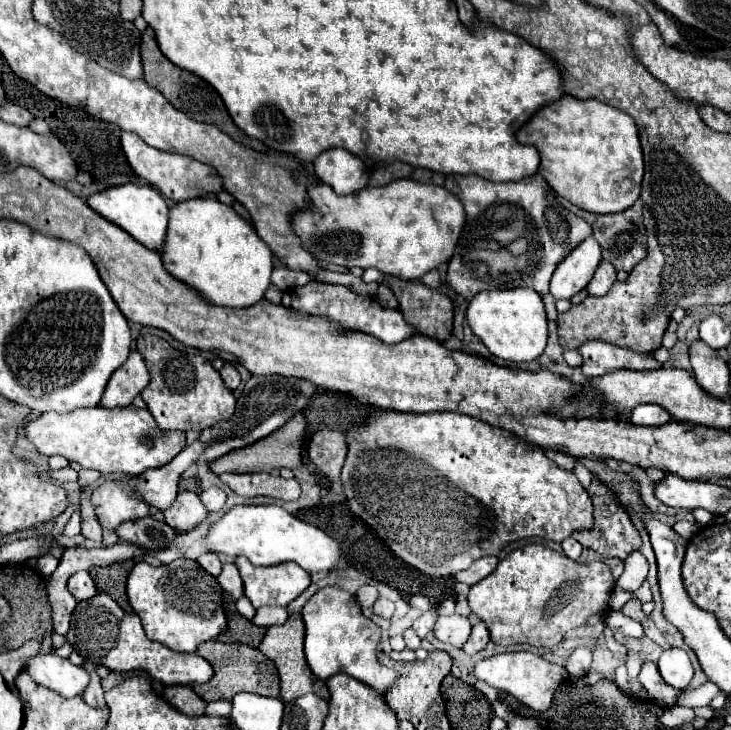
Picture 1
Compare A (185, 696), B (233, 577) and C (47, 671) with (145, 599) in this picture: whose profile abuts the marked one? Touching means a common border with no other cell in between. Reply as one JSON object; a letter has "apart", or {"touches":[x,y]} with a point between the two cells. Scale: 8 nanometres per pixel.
{"A":"apart","B":{"touches":[219,585]},"C":"apart"}

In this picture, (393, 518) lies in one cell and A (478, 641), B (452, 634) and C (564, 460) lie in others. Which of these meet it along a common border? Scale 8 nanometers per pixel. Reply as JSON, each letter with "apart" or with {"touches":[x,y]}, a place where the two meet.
{"A":"apart","B":"apart","C":{"touches":[554,461]}}

